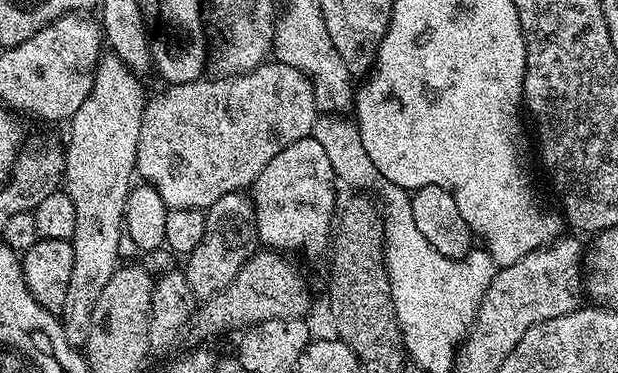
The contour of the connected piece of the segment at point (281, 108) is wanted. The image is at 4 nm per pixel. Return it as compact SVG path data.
M267 60L261 66L256 67L255 70L249 70L246 74L213 77L203 76L194 82L175 82L167 85L165 87L167 90L163 94L158 94L155 98L153 95L146 103L146 111L140 124L140 144L136 148L136 174L145 185L151 186L156 192L160 192L164 204L172 210L192 208L193 210L205 211L212 204L216 204L216 200L220 196L228 196L228 192L232 192L236 188L253 187L255 180L260 176L260 172L264 172L264 168L268 168L268 160L272 160L272 156L284 152L284 148L288 148L290 142L300 140L304 135L313 135L314 121L319 116L309 77L301 70L289 67L288 64L280 61Z

